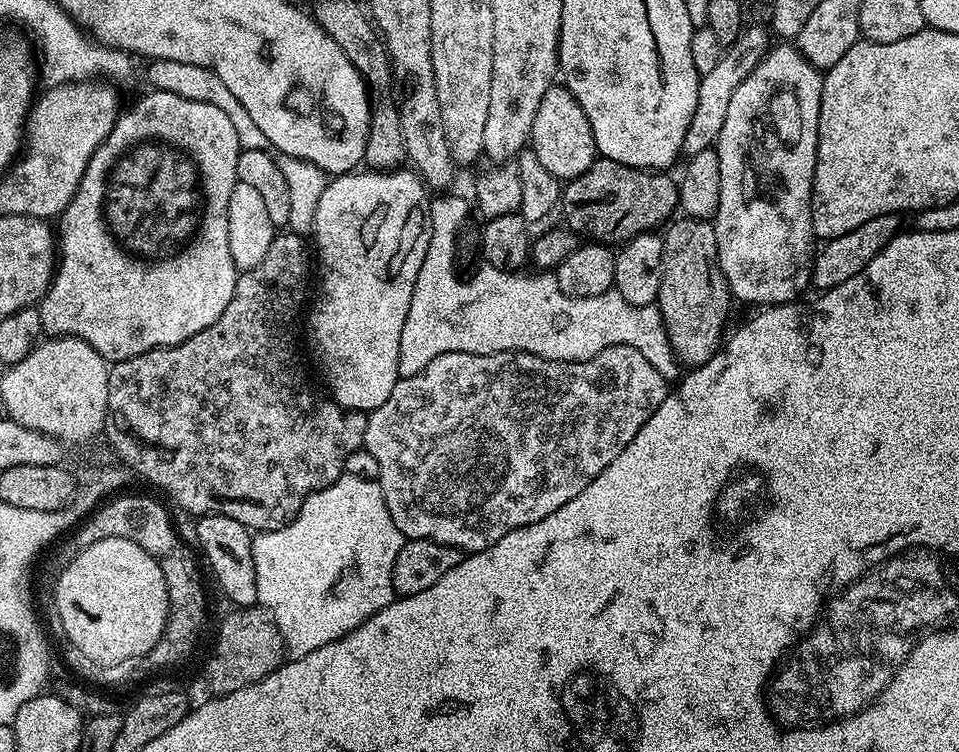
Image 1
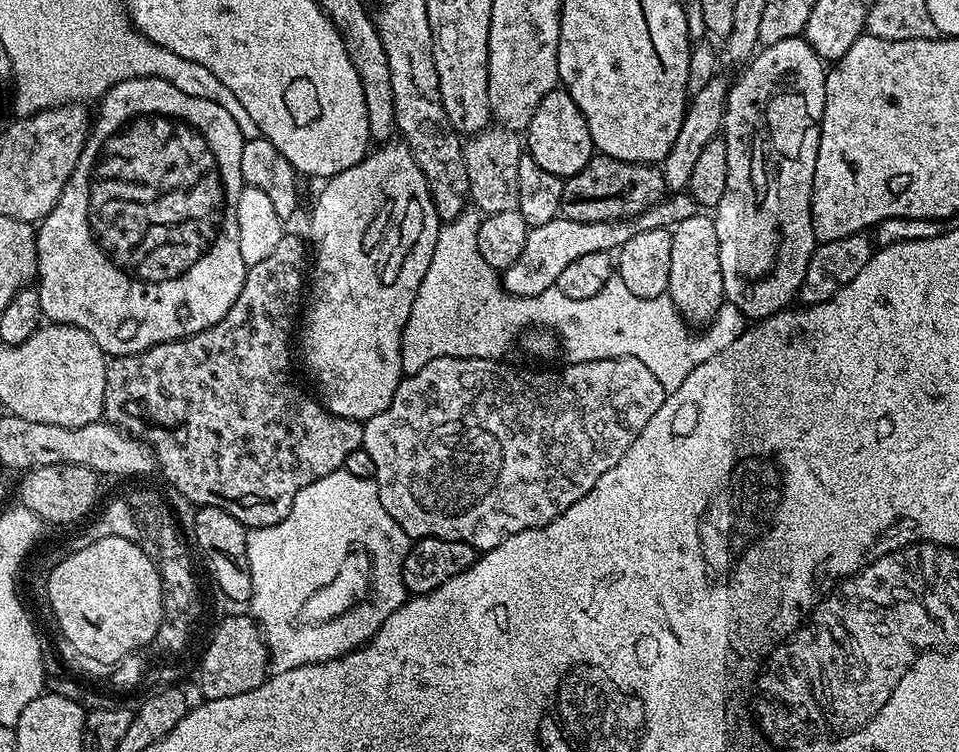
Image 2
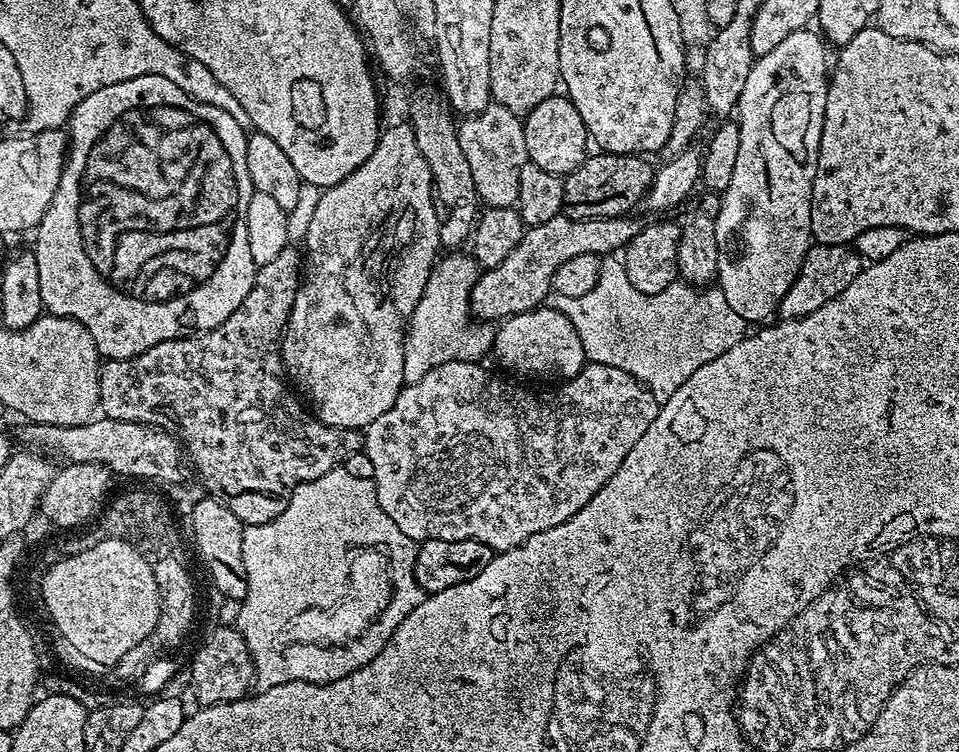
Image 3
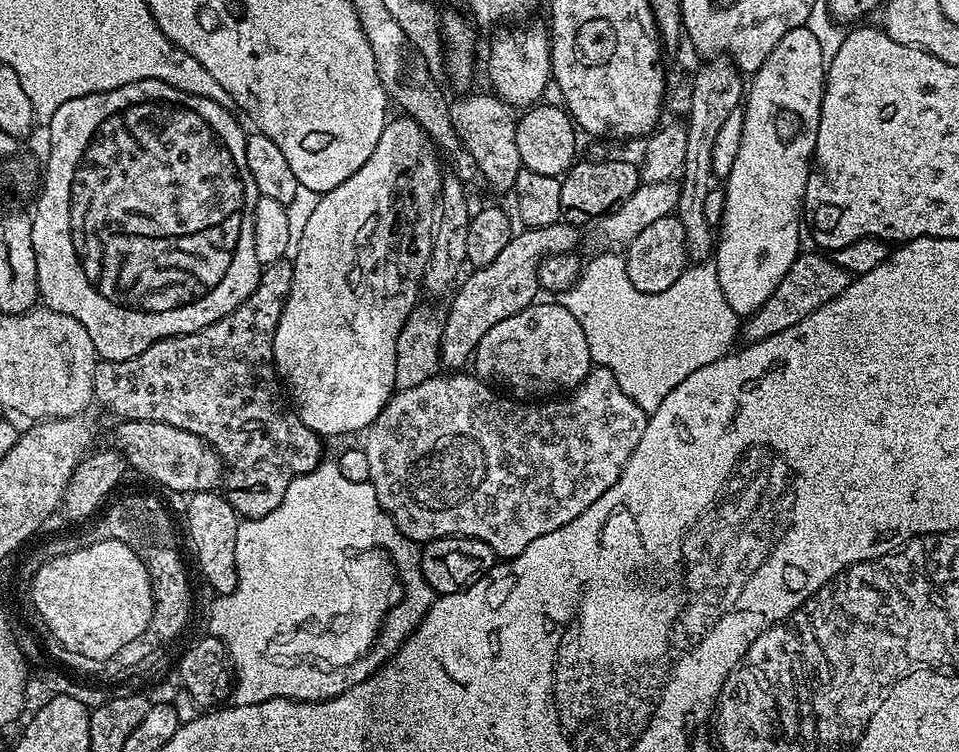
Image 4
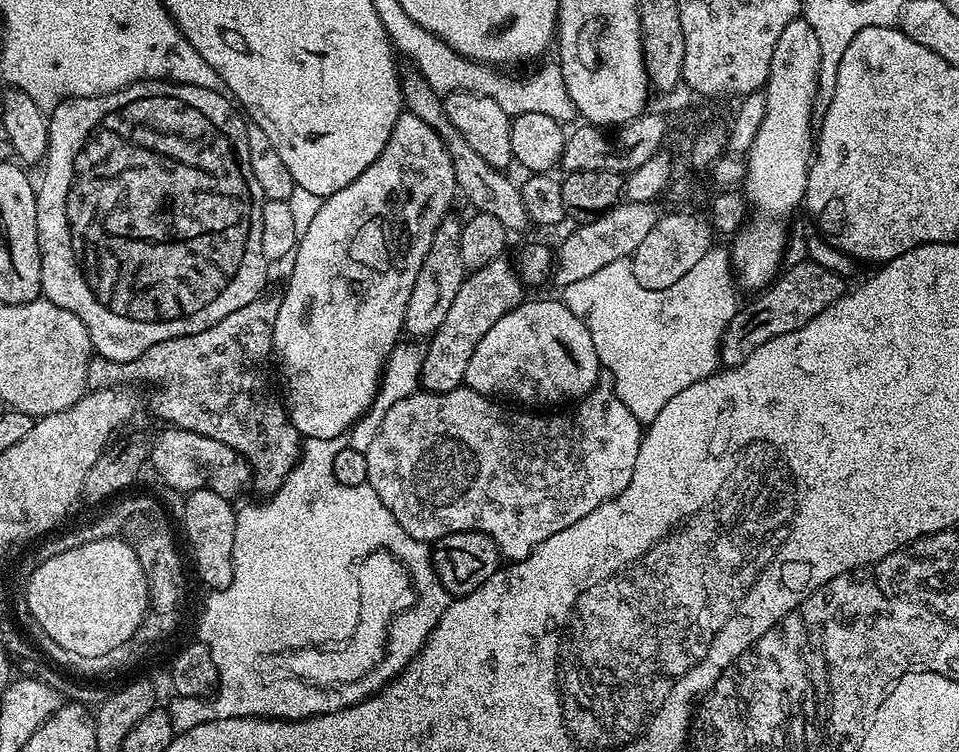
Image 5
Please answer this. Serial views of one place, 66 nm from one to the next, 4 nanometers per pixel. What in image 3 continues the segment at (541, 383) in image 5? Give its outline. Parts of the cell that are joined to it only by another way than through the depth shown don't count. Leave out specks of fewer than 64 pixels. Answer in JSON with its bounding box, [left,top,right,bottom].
[491,306,586,382]

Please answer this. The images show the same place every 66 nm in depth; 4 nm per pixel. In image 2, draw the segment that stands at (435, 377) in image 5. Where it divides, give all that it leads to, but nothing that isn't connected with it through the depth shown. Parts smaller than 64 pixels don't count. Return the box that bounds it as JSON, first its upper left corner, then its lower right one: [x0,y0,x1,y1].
[503,191,699,296]

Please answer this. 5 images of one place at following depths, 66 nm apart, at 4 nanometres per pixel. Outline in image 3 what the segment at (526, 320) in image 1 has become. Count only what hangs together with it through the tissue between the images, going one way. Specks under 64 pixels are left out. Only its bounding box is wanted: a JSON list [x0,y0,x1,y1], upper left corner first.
[402,250,750,402]

